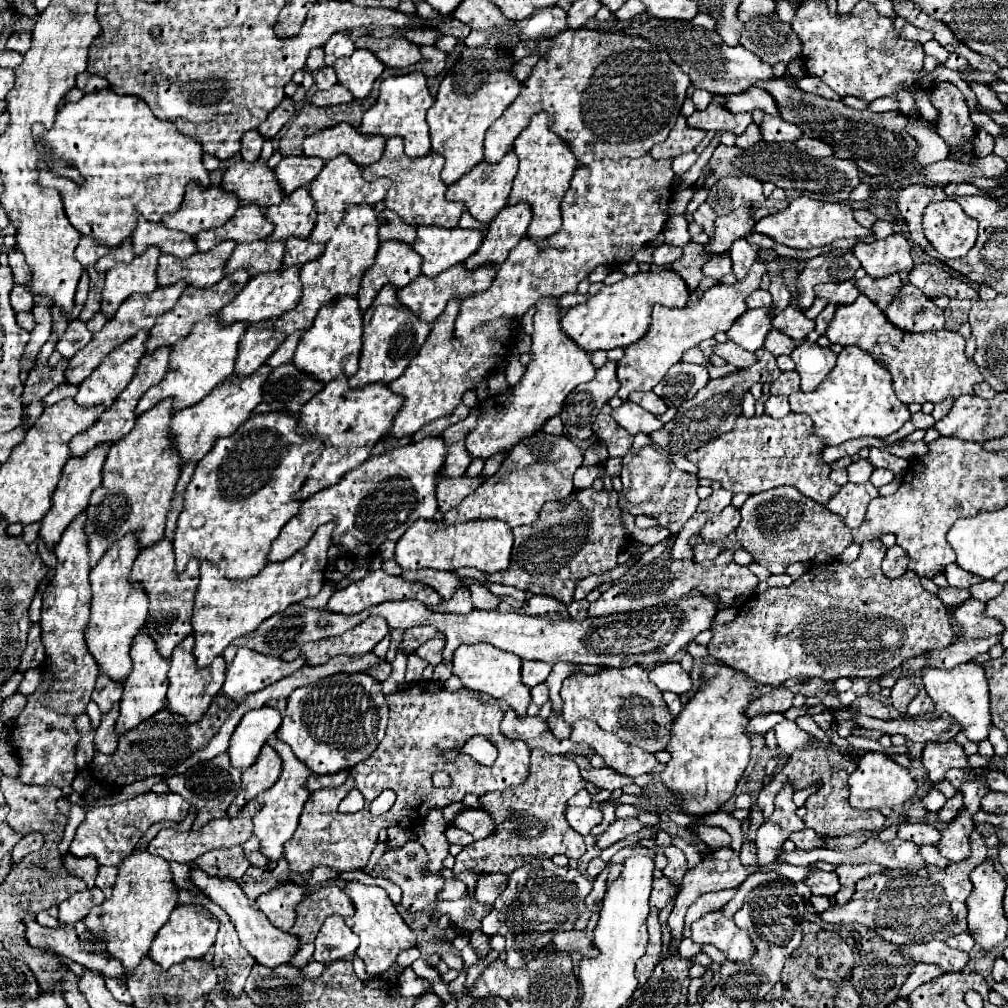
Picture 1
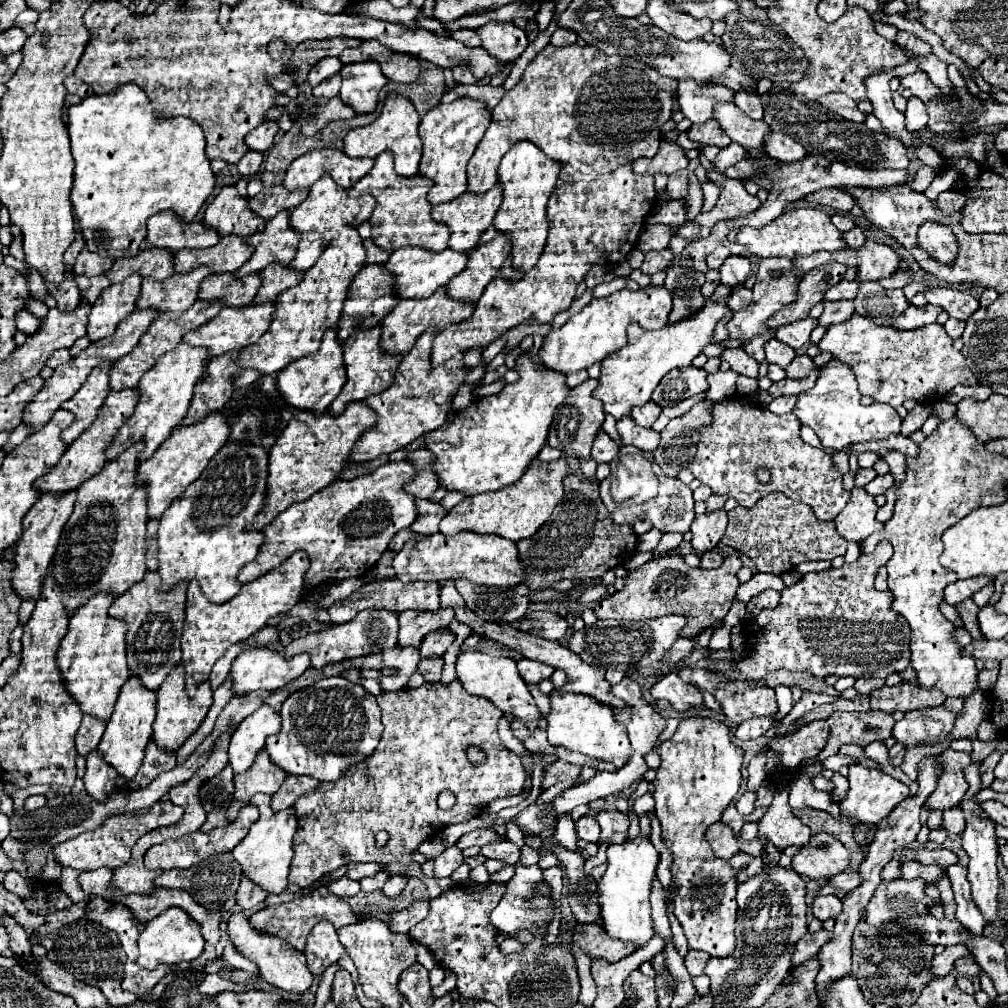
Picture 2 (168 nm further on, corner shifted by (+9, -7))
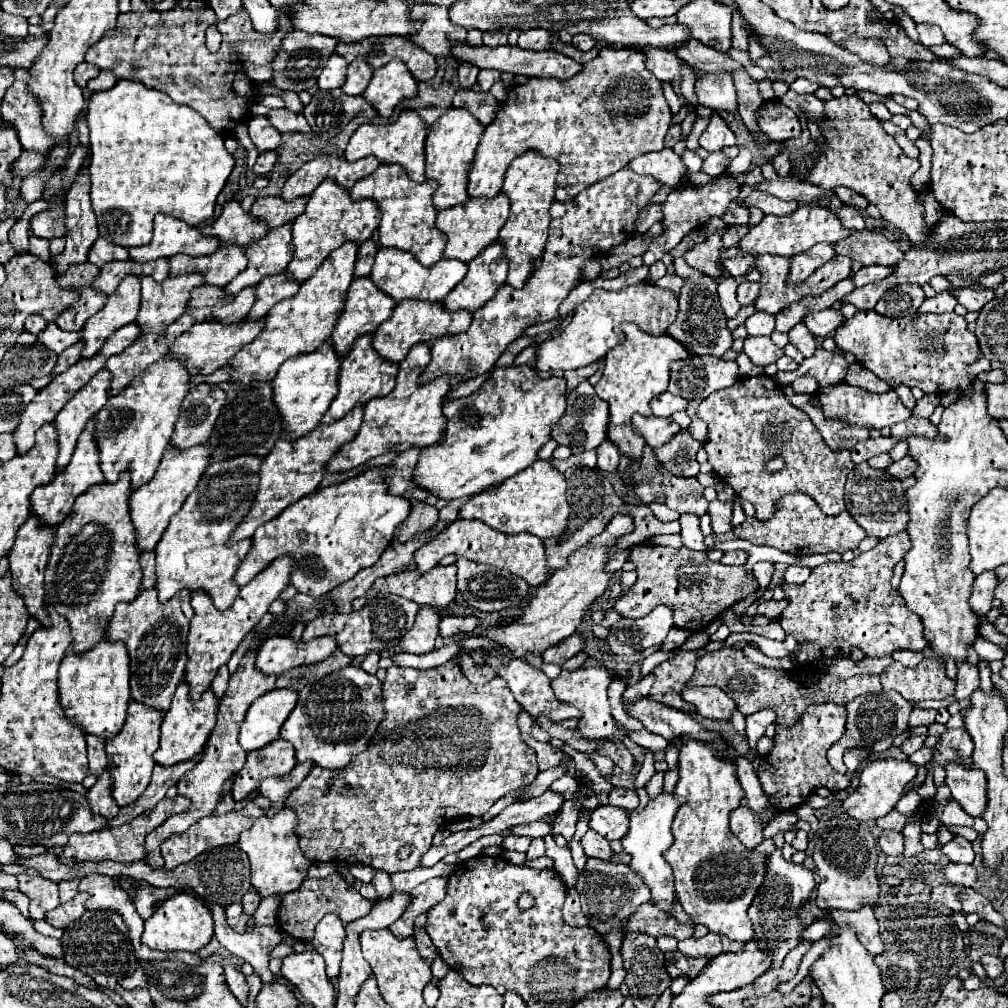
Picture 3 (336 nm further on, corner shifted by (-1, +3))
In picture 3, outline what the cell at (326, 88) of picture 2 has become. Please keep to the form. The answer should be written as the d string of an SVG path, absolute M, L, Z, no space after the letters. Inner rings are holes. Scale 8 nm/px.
M356 58L348 64L348 78L340 88L344 94L362 94L372 76L372 66L364 58Z

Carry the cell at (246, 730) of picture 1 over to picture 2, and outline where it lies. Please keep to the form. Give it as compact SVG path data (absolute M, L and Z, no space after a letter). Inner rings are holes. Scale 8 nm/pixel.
M262 704L256 712L246 716L230 738L230 766L234 772L244 772L252 766L258 752L270 734L280 732L280 712Z

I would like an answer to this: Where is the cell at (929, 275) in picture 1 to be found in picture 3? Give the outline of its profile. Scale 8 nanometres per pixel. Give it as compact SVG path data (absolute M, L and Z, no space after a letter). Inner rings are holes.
M952 288L950 290L956 300L966 308L966 310L980 310L986 302L994 298L992 290L974 290L974 288Z

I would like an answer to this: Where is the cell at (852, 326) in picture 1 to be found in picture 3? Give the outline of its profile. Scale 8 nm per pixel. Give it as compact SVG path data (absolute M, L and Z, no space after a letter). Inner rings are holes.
M874 310L856 312L834 334L838 348L852 352L856 360L890 388L918 386L922 392L966 390L980 372L990 370L990 362L980 354L978 340L966 328L964 316L948 314L918 314L904 318L888 318Z

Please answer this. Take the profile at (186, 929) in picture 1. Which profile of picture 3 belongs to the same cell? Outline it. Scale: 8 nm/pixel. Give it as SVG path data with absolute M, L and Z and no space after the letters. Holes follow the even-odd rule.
M174 894L172 898L162 902L160 908L144 922L142 944L160 952L172 952L172 950L198 952L212 940L212 936L214 936L214 922L210 910L192 894Z

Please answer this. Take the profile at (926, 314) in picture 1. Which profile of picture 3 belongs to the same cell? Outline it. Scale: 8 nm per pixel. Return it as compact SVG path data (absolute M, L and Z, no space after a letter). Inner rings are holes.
M940 292L934 298L926 298L920 306L920 314L928 314L928 312L952 312L956 306L956 298L950 292Z

